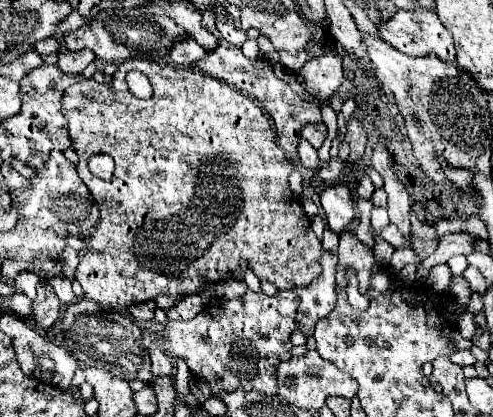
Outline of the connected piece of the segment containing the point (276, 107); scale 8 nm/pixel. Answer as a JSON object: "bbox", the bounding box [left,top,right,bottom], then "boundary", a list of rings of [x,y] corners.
{"bbox":[195,40,322,144],"boundary":[[[218,40],[218,46],[212,52],[208,52],[206,58],[196,62],[195,66],[205,74],[210,74],[210,76],[226,82],[228,86],[234,86],[242,94],[254,96],[258,102],[262,102],[262,106],[266,108],[266,112],[270,114],[270,118],[274,122],[278,144],[298,144],[302,124],[306,124],[306,122],[322,122],[320,108],[316,104],[312,104],[312,102],[306,102],[284,80],[280,80],[274,74],[274,66],[272,66],[270,60],[266,60],[266,58],[250,60],[250,58],[246,58],[242,54],[240,48],[232,46],[226,40]]]}

